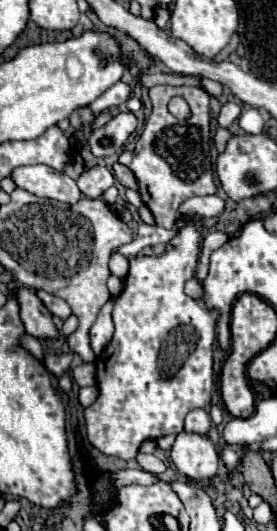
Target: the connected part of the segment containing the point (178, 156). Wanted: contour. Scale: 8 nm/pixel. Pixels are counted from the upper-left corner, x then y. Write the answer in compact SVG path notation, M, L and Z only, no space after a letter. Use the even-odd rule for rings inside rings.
M154 86L148 94L152 100L152 114L146 120L142 140L136 142L130 170L138 178L138 192L142 202L154 214L156 224L172 228L176 212L184 200L218 192L212 174L212 158L206 156L210 154L210 94L204 88L194 86ZM174 96L188 102L188 120L180 120L168 112L168 102Z

